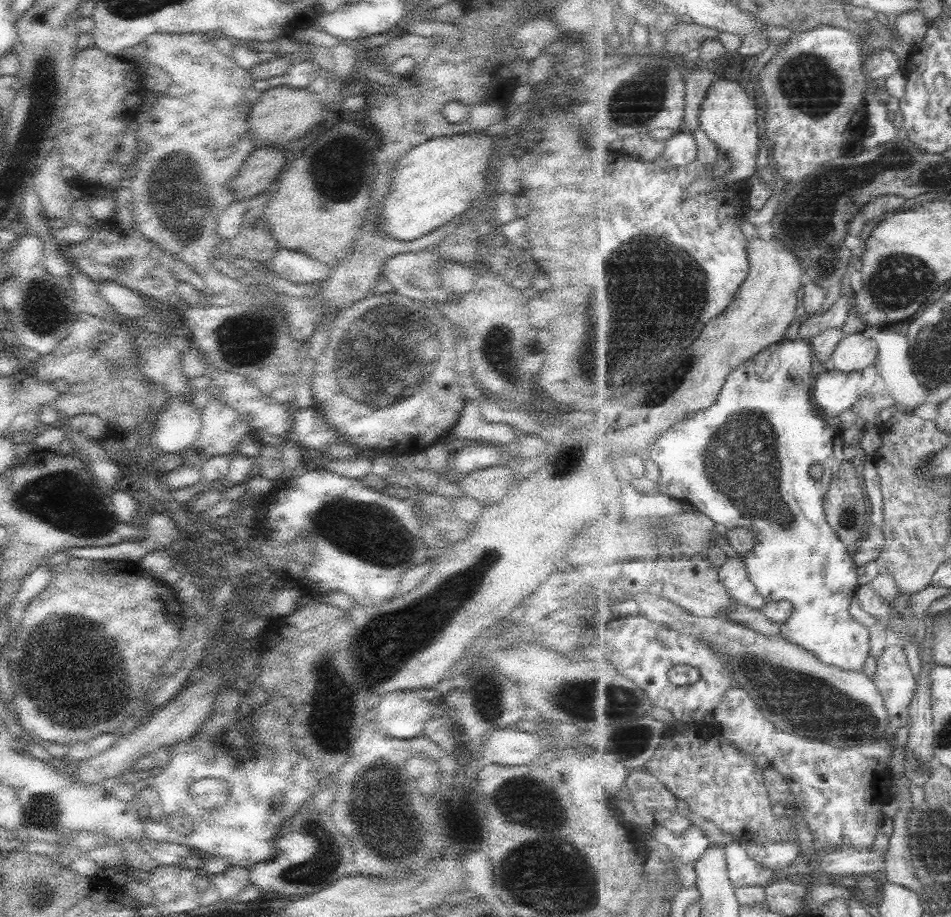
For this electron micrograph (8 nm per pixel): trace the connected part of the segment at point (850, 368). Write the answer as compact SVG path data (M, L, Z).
M864 332L845 335L834 352L831 367L845 373L864 372L870 365L879 364L876 340Z

